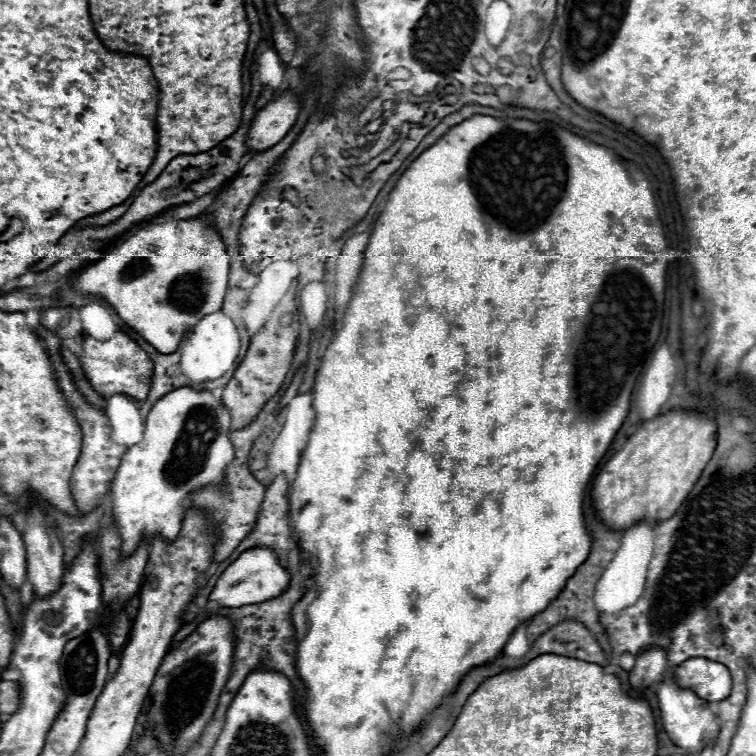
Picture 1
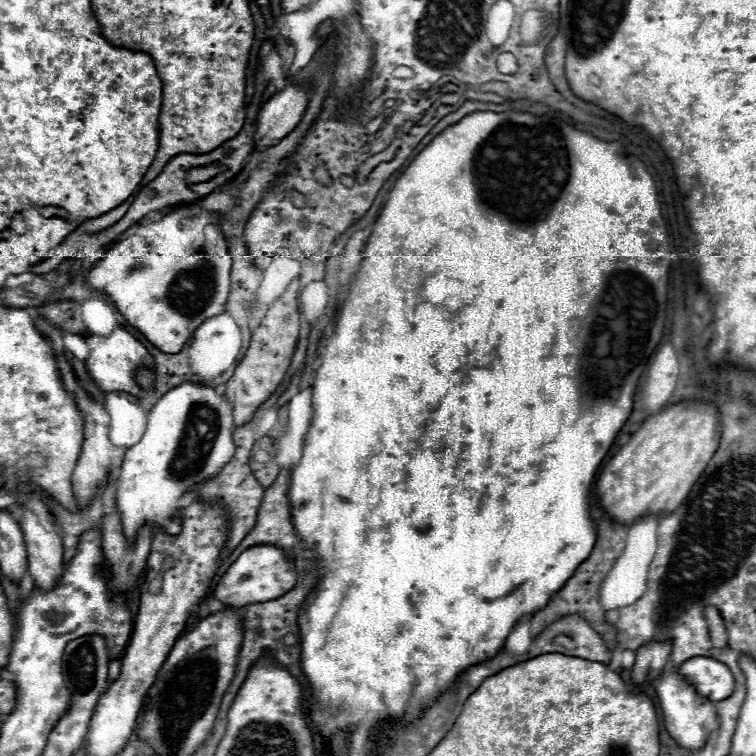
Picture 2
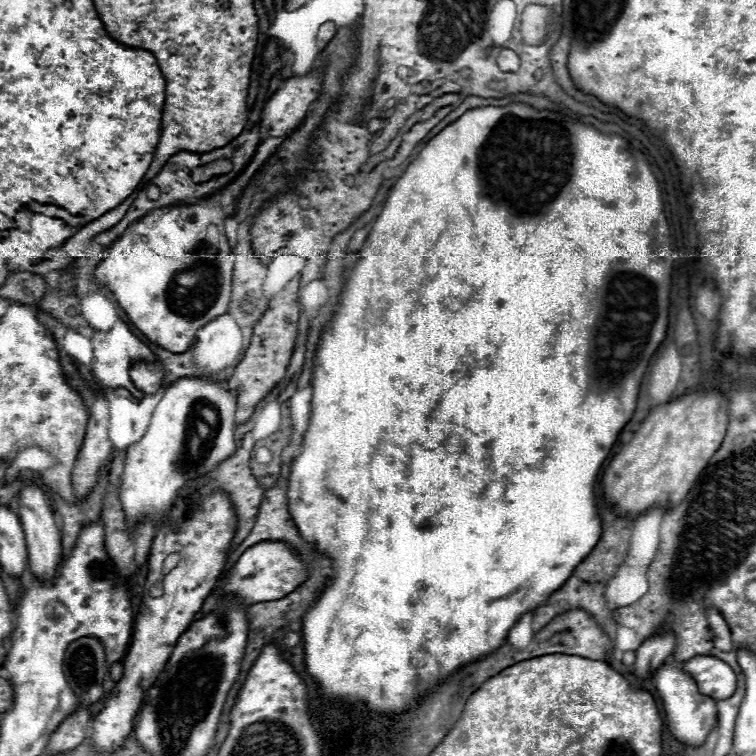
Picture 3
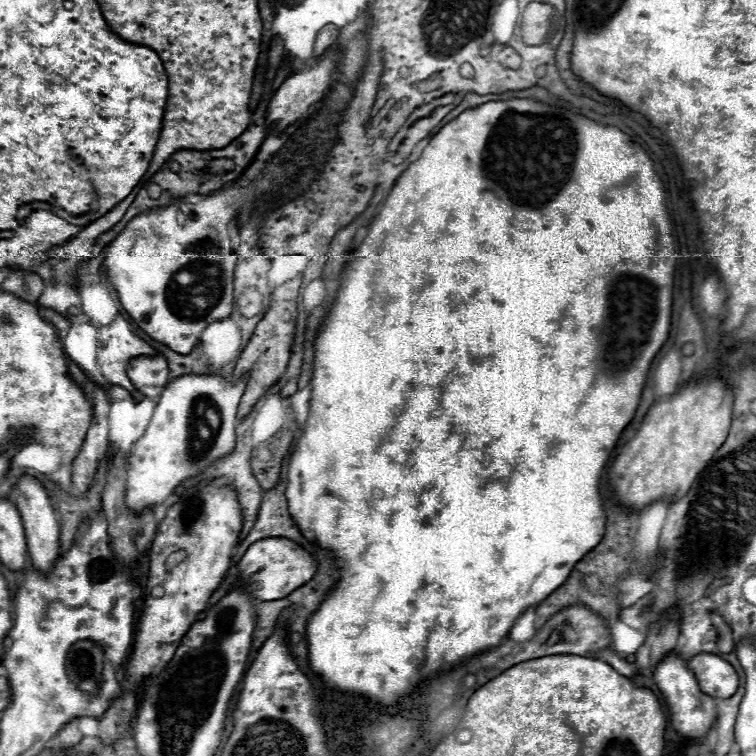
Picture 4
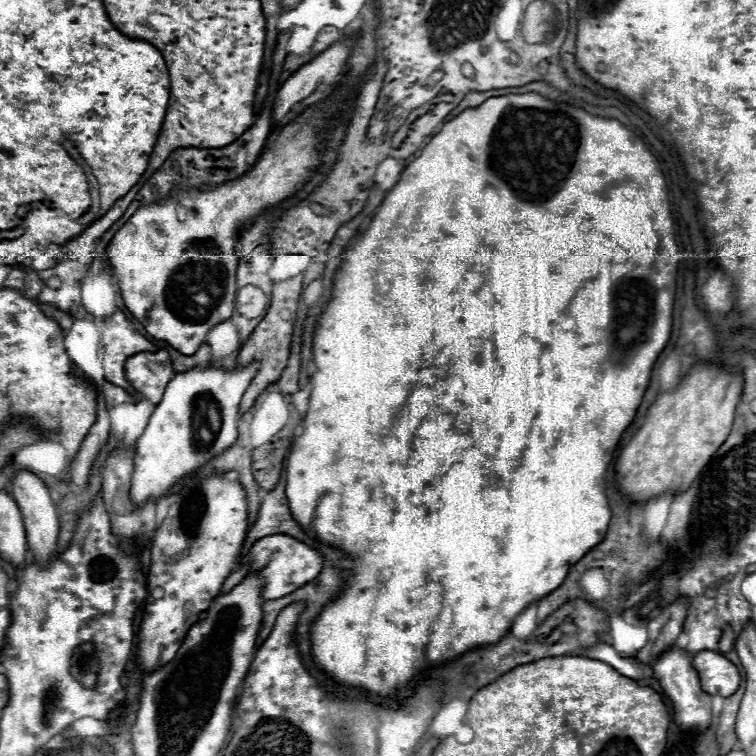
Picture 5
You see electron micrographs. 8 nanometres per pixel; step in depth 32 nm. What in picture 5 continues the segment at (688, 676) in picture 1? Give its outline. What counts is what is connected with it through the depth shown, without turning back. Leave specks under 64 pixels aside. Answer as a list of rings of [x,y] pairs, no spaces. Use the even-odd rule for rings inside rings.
[[[710,650],[698,652],[692,658],[692,666],[698,672],[702,690],[708,692],[710,696],[728,698],[740,686],[738,668],[718,652],[710,652]]]

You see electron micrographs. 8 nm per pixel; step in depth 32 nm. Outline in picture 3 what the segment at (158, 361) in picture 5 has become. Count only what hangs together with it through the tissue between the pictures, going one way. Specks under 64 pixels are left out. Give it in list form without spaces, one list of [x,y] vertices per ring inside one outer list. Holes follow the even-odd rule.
[[[138,362],[132,370],[130,376],[134,380],[134,384],[144,392],[144,394],[156,394],[160,392],[160,384],[162,384],[162,368],[158,362],[148,364],[148,362]]]

